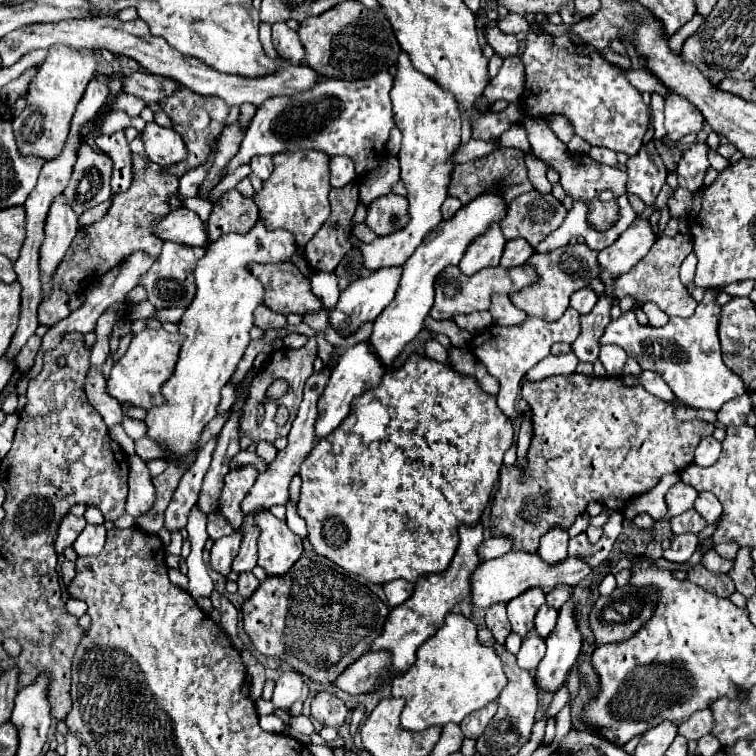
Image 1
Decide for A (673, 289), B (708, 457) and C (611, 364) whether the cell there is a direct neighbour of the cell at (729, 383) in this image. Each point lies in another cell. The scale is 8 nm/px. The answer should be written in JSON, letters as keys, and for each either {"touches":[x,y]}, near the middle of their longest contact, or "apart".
{"A":{"touches":[685,317]},"B":"apart","C":{"touches":[616,347]}}

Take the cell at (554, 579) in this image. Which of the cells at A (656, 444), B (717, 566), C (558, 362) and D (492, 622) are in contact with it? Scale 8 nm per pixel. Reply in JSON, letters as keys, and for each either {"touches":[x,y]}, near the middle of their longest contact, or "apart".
{"A":{"touches":[524,551]},"B":"apart","C":"apart","D":{"touches":[494,604]}}

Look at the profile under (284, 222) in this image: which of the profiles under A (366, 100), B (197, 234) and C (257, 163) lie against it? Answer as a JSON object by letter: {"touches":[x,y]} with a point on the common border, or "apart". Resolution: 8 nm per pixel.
{"A":{"touches":[303,151]},"B":"apart","C":{"touches":[271,171]}}

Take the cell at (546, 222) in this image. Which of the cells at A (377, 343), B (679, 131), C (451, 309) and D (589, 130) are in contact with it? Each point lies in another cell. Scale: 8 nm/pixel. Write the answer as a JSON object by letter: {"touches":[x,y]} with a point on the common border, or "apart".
{"A":{"touches":[504,214]},"B":"apart","C":"apart","D":"apart"}

